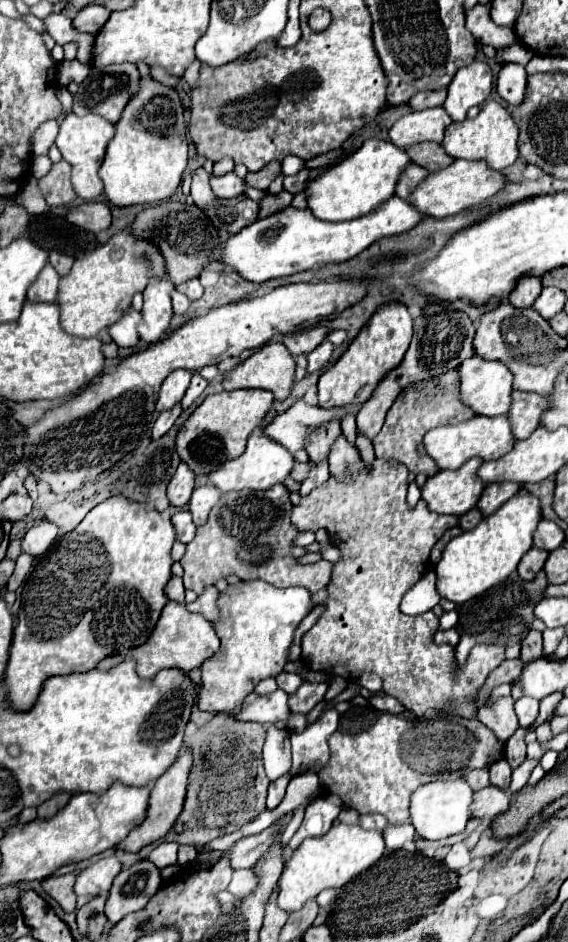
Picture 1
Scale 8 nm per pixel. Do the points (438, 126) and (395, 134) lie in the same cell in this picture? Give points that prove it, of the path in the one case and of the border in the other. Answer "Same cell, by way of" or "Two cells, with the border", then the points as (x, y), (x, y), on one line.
Same cell, by way of (405, 128)

